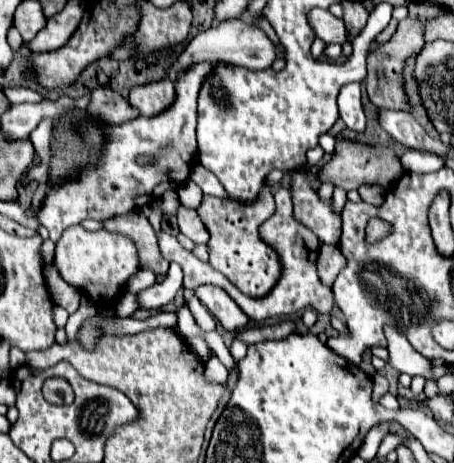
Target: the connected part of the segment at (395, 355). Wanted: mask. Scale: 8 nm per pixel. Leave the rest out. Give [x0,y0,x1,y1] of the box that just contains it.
[386,326,436,380]

